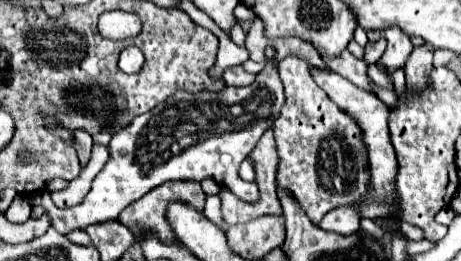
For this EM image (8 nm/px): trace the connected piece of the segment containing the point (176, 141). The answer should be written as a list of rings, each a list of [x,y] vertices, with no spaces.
[[[254,20],[248,36],[246,48],[250,52],[250,60],[262,62],[264,70],[256,74],[256,80],[248,86],[224,86],[218,92],[202,90],[196,94],[176,92],[172,98],[156,106],[154,110],[136,116],[120,134],[114,134],[110,140],[110,158],[104,170],[94,178],[88,196],[72,208],[60,210],[54,206],[51,196],[46,190],[28,195],[32,206],[43,206],[45,214],[50,218],[52,226],[60,234],[68,234],[72,228],[86,228],[88,224],[106,222],[118,218],[118,214],[134,200],[142,198],[148,190],[168,182],[168,180],[204,180],[214,178],[220,186],[224,184],[234,194],[238,194],[246,202],[258,200],[256,182],[246,182],[240,178],[238,168],[242,160],[254,150],[260,136],[272,128],[274,120],[280,116],[282,106],[286,104],[284,84],[280,82],[278,68],[264,56],[264,50],[272,46],[276,50],[276,62],[286,56],[298,56],[310,66],[318,66],[328,70],[324,60],[316,54],[316,50],[300,40],[300,38],[264,38],[264,28]]]

